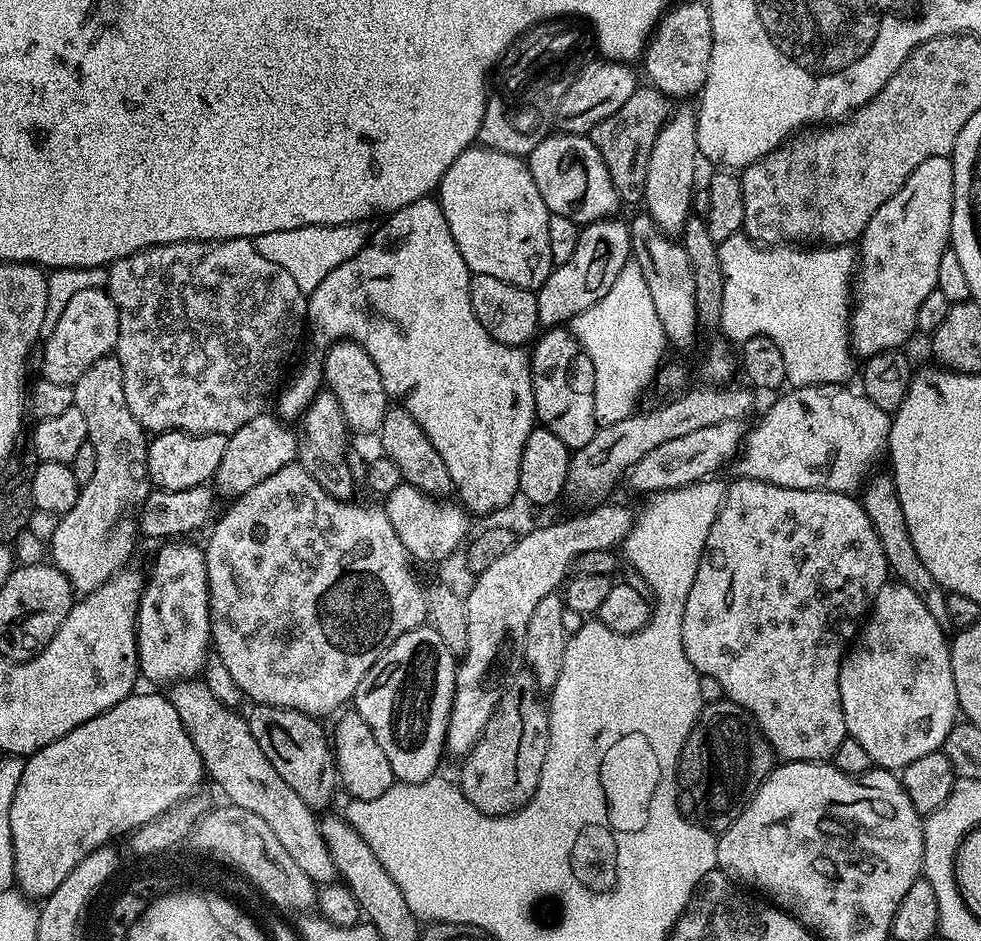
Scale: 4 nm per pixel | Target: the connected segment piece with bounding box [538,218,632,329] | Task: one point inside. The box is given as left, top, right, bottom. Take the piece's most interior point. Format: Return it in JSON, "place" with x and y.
{"place":[604,246]}

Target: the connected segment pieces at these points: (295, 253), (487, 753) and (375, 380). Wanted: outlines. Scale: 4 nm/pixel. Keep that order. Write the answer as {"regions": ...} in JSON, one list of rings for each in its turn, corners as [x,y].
{"regions":[[[[363,223],[323,224],[313,228],[302,226],[298,230],[274,230],[274,234],[255,237],[254,243],[258,254],[262,254],[262,258],[270,258],[274,262],[274,266],[282,266],[282,270],[286,270],[286,274],[290,274],[290,278],[294,278],[294,282],[298,282],[301,290],[305,294],[310,294],[316,289],[320,278],[327,274],[328,270],[335,270],[336,267],[342,266],[344,260],[354,258],[355,252],[368,243],[370,232],[369,229],[364,228],[367,227]]],[[[531,671],[517,672],[502,694],[494,714],[482,730],[478,742],[463,757],[458,783],[462,794],[484,816],[509,816],[530,802],[538,782],[542,778],[542,766],[546,762],[546,750],[550,746],[548,739],[548,709],[545,701],[540,701],[541,685],[536,683]]],[[[340,340],[323,353],[323,383],[338,398],[338,406],[342,406],[342,418],[349,429],[356,432],[379,433],[382,418],[388,413],[390,397],[382,386],[382,374],[378,374],[378,366],[374,366],[374,358],[362,350],[352,340]]]]}

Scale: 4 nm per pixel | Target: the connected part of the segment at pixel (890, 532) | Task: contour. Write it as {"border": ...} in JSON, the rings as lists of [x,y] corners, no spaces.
{"border":[[[873,475],[863,485],[862,503],[878,534],[878,542],[882,542],[882,554],[886,554],[886,562],[891,575],[899,583],[910,586],[910,590],[914,590],[914,594],[922,598],[926,610],[930,610],[930,615],[934,617],[934,622],[938,622],[940,628],[951,629],[950,613],[946,610],[949,593],[945,592],[943,586],[936,581],[934,574],[926,570],[922,558],[918,558],[918,550],[914,550],[914,538],[910,538],[910,526],[906,526],[906,514],[902,514],[902,502],[898,502],[896,484],[891,475],[875,476]]]}

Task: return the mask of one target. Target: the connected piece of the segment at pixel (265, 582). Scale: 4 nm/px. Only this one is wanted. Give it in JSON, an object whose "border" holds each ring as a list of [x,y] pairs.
{"border":[[[293,463],[277,470],[269,478],[258,482],[244,496],[235,497],[228,509],[219,513],[218,519],[211,525],[207,533],[208,544],[203,545],[206,562],[206,578],[208,579],[208,605],[210,606],[210,622],[212,623],[211,647],[215,655],[226,662],[226,670],[238,682],[245,697],[253,705],[269,704],[282,706],[290,710],[304,712],[313,718],[324,718],[327,712],[335,713],[343,709],[344,704],[353,699],[358,690],[358,682],[366,678],[366,670],[382,658],[382,654],[402,634],[421,627],[428,614],[428,597],[425,589],[420,589],[416,576],[412,573],[408,551],[402,546],[398,534],[394,534],[394,526],[390,526],[390,518],[386,518],[383,507],[372,504],[356,504],[347,500],[336,500],[325,494],[304,469],[295,468]]]}

